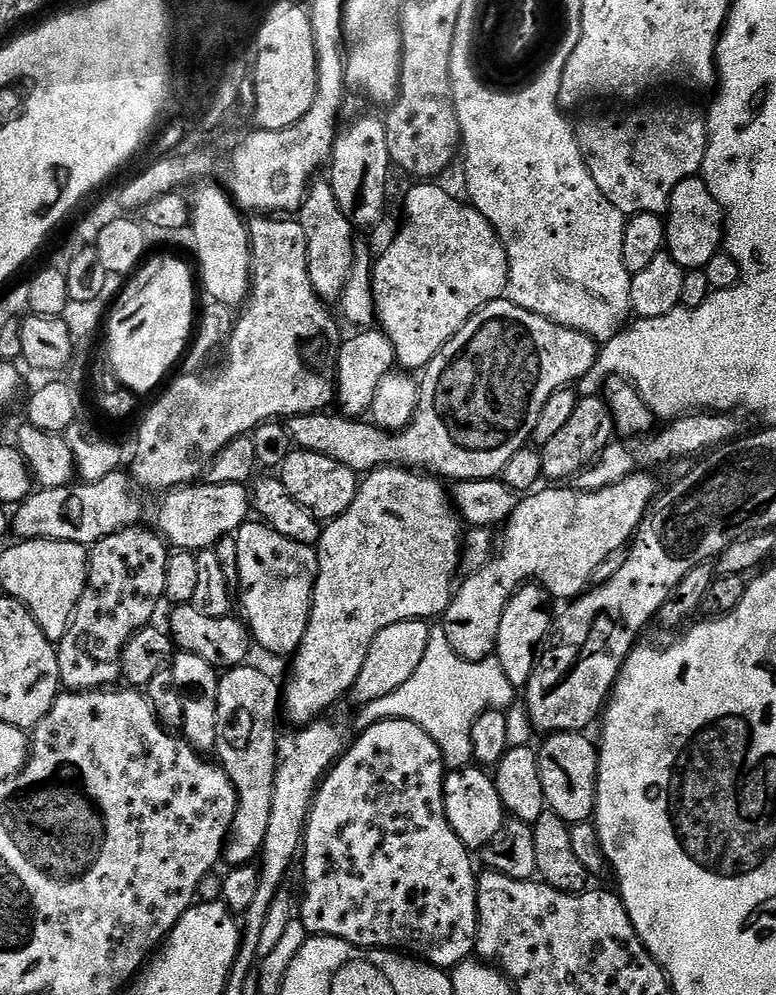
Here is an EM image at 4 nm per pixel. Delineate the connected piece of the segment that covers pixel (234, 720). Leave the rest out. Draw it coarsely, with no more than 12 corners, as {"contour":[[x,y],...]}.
{"contour":[[243,664],[219,680],[214,754],[238,806],[229,867],[270,822],[279,683]]}

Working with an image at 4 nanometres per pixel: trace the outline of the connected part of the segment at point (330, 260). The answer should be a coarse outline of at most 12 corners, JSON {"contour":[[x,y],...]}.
{"contour":[[327,179],[298,209],[310,282],[339,301],[354,229]]}

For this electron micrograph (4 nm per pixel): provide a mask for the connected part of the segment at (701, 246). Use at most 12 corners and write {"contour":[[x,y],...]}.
{"contour":[[702,178],[678,182],[666,251],[703,270],[721,251],[724,217]]}

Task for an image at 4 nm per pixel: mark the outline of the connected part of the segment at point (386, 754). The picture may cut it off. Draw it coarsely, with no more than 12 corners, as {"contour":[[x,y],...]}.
{"contour":[[380,720],[321,780],[312,936],[451,970],[478,872],[438,742]]}

